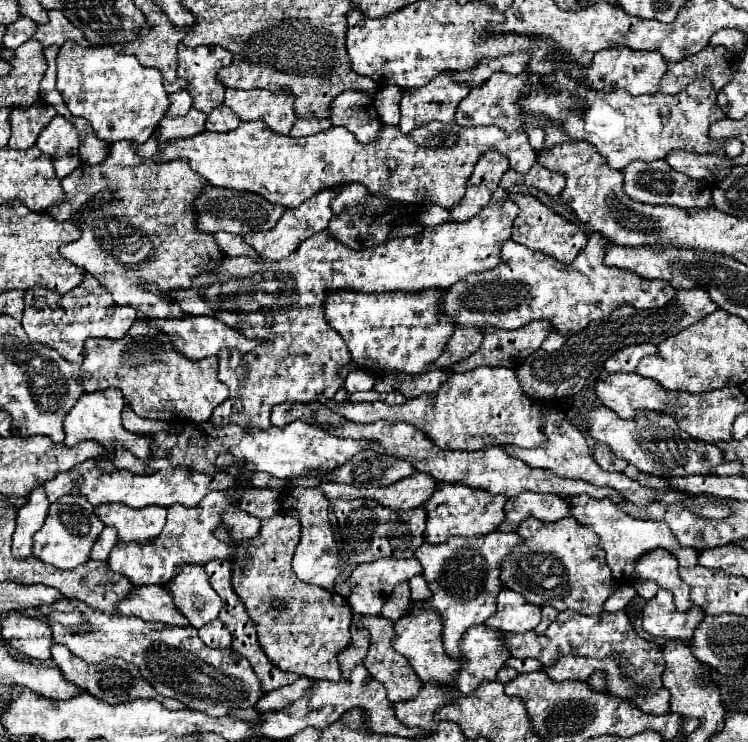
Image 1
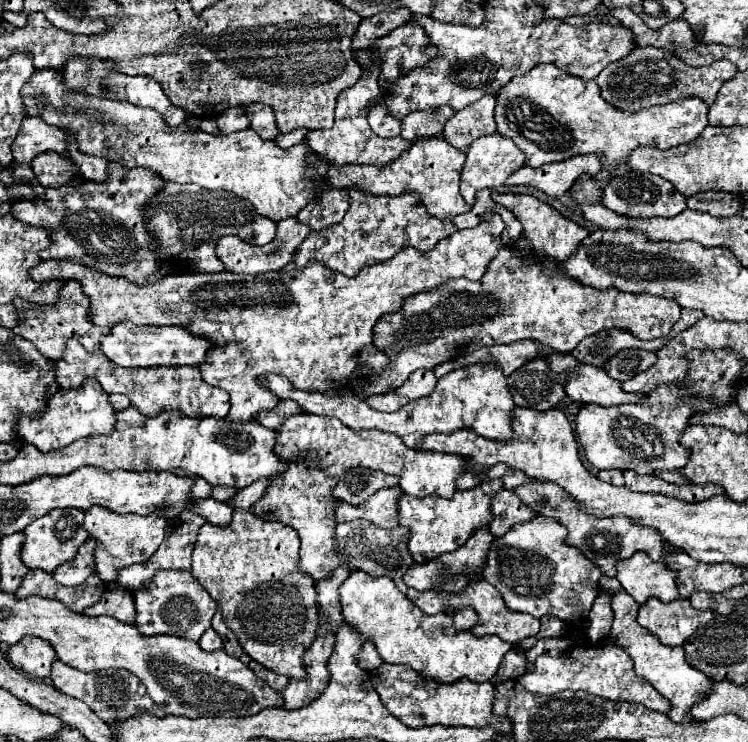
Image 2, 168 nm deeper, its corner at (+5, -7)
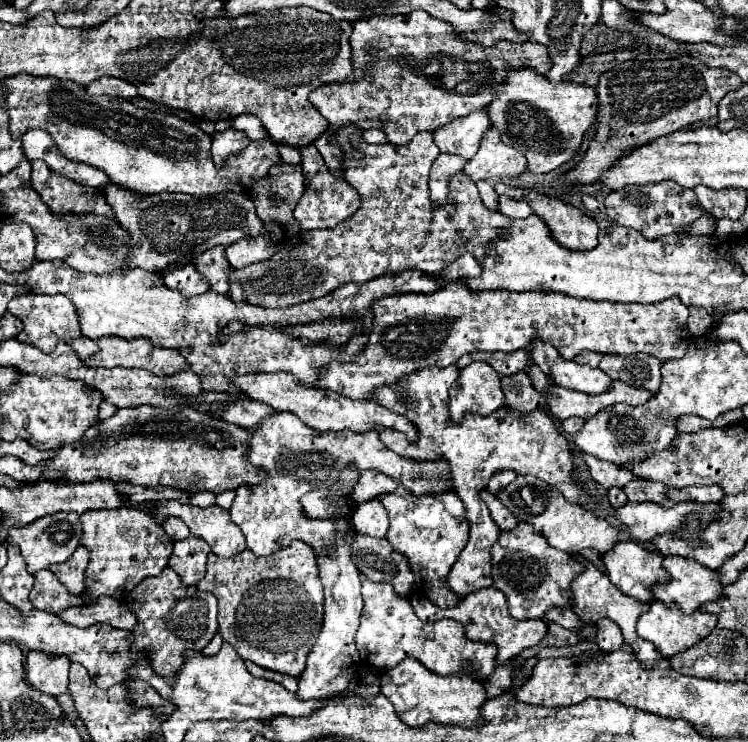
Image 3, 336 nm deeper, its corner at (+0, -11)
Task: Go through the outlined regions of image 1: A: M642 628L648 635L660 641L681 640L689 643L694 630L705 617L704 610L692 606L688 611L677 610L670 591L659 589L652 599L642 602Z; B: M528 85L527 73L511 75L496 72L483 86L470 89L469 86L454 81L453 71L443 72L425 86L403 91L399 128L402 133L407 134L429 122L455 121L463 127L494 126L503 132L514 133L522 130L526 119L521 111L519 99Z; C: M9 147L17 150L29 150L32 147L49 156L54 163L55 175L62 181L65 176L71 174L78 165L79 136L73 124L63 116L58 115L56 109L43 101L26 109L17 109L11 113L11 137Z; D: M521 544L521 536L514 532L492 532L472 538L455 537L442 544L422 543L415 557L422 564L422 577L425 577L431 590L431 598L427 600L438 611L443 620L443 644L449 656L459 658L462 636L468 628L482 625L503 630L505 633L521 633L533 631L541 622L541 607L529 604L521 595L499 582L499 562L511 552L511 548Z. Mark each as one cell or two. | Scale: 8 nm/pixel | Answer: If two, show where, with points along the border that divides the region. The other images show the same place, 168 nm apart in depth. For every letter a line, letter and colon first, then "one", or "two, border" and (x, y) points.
A: one
B: two, border (470, 89), (457, 105), (454, 115), (455, 120)
C: two, border (57, 115), (41, 130), (36, 138), (35, 146)
D: two, border (500, 586), (494, 597), (495, 612), (485, 620), (485, 623)

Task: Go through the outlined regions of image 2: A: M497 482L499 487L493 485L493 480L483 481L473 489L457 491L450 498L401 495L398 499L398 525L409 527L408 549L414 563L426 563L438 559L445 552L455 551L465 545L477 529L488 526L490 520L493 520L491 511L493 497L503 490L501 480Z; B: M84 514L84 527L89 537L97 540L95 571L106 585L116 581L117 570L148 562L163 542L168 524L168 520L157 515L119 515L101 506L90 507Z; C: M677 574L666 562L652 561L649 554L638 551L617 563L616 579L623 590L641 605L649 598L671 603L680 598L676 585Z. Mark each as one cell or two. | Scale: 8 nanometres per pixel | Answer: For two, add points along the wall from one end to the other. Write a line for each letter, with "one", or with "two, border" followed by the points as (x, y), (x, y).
A: one
B: one
C: one

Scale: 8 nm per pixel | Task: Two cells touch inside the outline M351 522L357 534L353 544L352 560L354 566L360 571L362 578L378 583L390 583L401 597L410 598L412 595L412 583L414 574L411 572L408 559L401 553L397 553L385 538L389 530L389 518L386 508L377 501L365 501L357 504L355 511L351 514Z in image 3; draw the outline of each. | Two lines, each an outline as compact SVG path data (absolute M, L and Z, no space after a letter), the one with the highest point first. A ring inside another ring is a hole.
M375 498L357 504L355 511L351 514L351 522L357 534L370 537L385 538L389 530L386 508Z
M356 534L352 560L362 578L378 583L390 583L401 597L410 598L414 574L408 559L397 553L386 538Z

